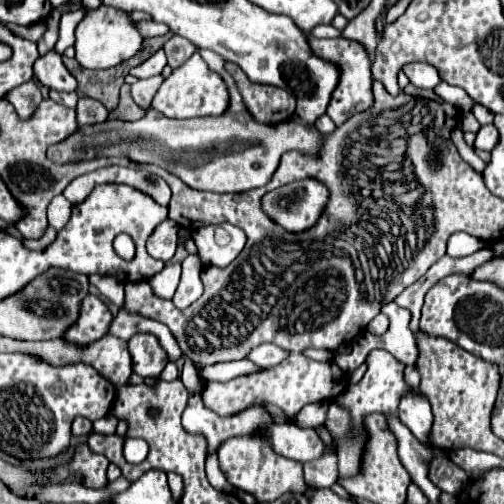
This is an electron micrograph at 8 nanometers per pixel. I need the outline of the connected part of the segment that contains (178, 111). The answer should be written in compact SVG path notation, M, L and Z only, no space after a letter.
M193 53L187 63L173 69L173 73L163 81L161 89L153 99L153 107L171 119L191 119L191 117L217 117L229 107L229 91L221 75L211 71L199 53Z

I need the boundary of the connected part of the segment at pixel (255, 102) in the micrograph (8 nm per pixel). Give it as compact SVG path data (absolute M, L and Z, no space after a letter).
M227 63L227 71L237 81L245 105L257 121L277 124L288 120L295 113L295 97L291 97L285 89L263 83L251 83L249 77L235 63Z

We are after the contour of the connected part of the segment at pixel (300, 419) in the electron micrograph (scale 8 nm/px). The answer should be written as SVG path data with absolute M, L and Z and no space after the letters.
M313 403L305 405L293 419L293 423L301 429L317 429L325 423L327 417L327 403Z

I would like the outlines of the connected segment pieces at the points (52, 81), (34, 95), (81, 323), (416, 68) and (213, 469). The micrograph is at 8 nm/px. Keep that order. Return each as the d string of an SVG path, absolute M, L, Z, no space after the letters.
M51 51L43 57L39 57L35 61L33 71L35 71L37 79L41 81L41 85L45 85L49 89L57 89L57 91L75 91L77 89L75 77L67 71L67 67L63 65L63 59L57 51Z
M27 81L27 83L11 89L7 93L7 101L15 107L19 117L29 119L35 113L35 109L39 107L39 103L43 101L43 97L41 97L39 85L35 81Z
M89 293L81 301L79 317L77 317L75 325L71 325L71 329L67 329L67 333L63 333L63 339L67 343L87 347L93 341L97 341L103 335L107 335L107 329L111 325L111 317L113 315L105 307L105 303L97 295Z
M409 63L403 67L403 71L409 77L411 85L421 89L433 89L437 83L441 83L437 69L427 63Z
M213 453L211 457L207 457L207 475L209 475L211 485L213 485L217 491L229 491L229 483L227 483L227 479L223 477L223 471L219 469L217 453Z

